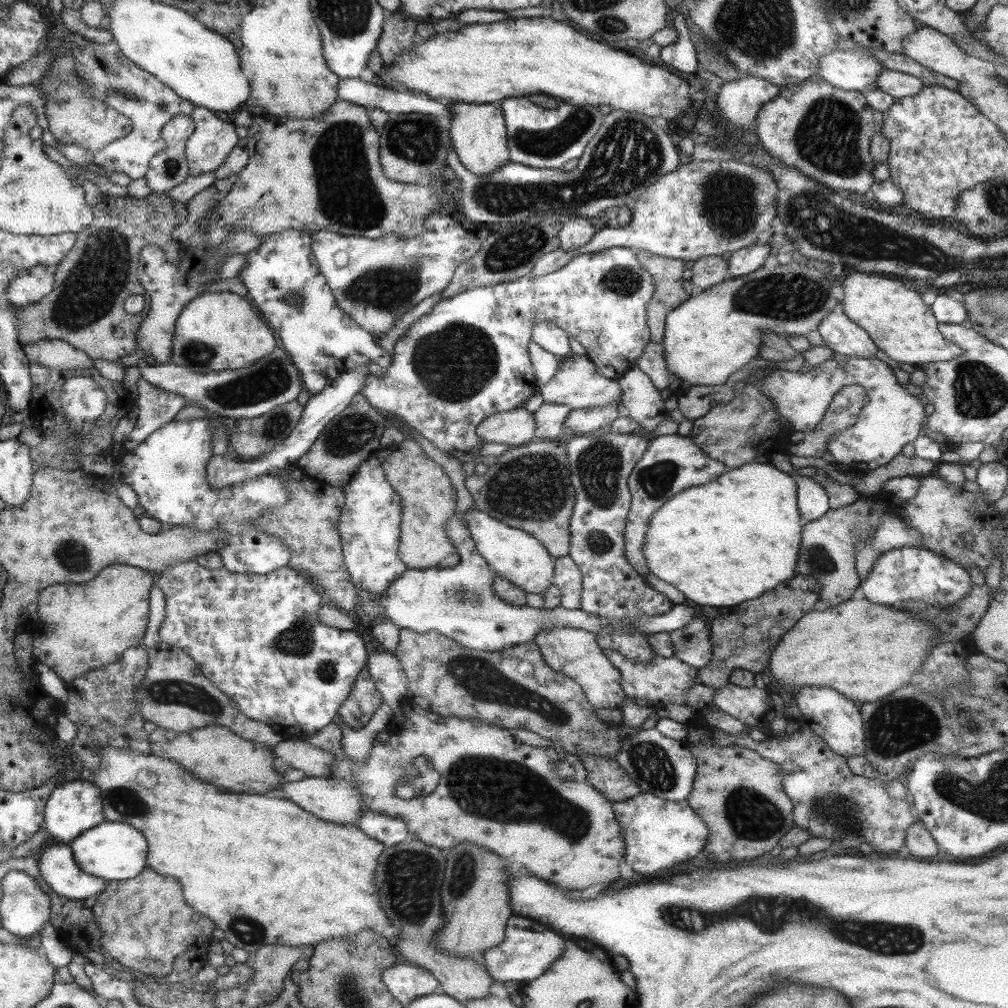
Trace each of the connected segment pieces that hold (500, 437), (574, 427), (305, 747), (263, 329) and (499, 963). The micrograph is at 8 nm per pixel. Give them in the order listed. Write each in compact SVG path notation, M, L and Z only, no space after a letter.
M520 406L484 418L477 431L484 443L498 442L510 448L518 447L534 439L536 418L531 411Z
M612 403L604 407L585 408L572 410L566 418L567 437L577 435L588 435L594 432L601 432L602 426L611 425L614 420L625 413L622 404Z
M301 738L283 739L273 746L274 755L296 770L304 770L308 777L328 777L334 767L334 756Z
M230 291L202 293L184 307L176 322L172 363L198 374L236 370L268 357L275 347L276 338L272 330L242 296Z
M511 916L510 921L506 925L507 938L504 942L486 950L484 952L484 960L486 961L486 969L491 974L494 981L508 982L508 980L516 980L522 985L522 980L536 980L547 972L548 966L555 962L556 958L562 956L564 952L564 943L566 937L554 933L552 930L546 932L532 932L532 928L526 926L526 920L518 917L518 926L516 926L516 916Z

